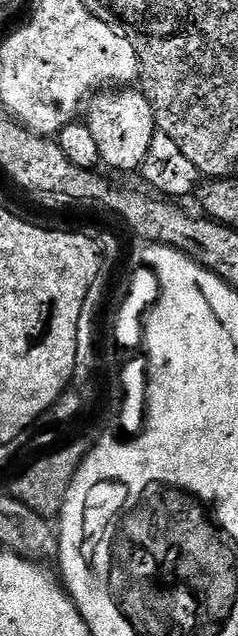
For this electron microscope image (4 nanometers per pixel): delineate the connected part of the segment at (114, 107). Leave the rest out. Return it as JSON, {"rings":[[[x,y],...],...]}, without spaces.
{"rings":[[[112,88],[97,93],[87,103],[86,121],[98,144],[100,160],[105,167],[108,165],[112,170],[136,171],[143,167],[150,152],[150,140],[158,132],[154,112],[143,92],[136,88]]]}

